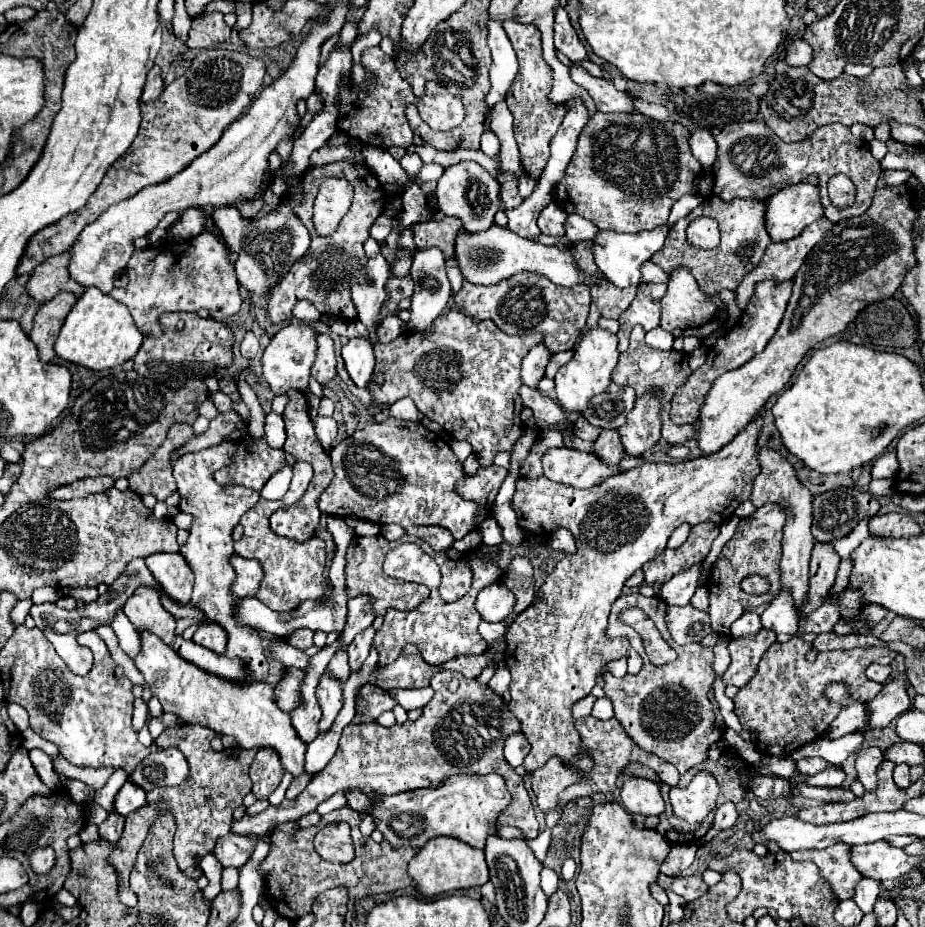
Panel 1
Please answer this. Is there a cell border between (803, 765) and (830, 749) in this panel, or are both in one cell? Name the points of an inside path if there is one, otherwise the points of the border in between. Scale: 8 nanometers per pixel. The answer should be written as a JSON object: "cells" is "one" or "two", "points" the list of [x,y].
{"cells":"two","points":[[796,762],[798,761],[798,759],[801,759],[805,755],[812,757],[822,757],[825,758],[829,763],[831,763],[833,767]]}

